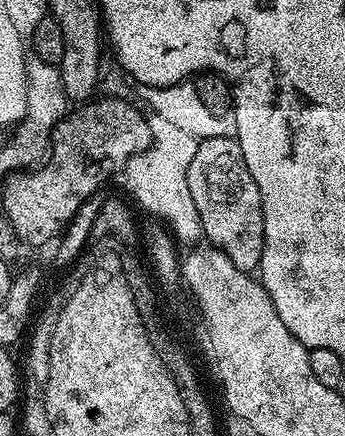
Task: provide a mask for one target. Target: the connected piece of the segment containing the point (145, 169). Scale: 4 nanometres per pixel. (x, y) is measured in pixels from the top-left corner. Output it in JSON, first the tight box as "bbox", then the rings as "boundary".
{"bbox":[123,113,205,244],"boundary":[[[154,113],[147,115],[147,124],[152,145],[128,161],[123,171],[124,176],[128,177],[127,187],[136,201],[153,215],[151,217],[166,225],[180,244],[202,244],[205,236],[201,217],[197,217],[197,205],[193,205],[187,180],[189,165],[193,161],[193,153],[197,153],[199,140],[177,129],[177,125],[173,125],[170,121],[165,121],[165,117]]]}

